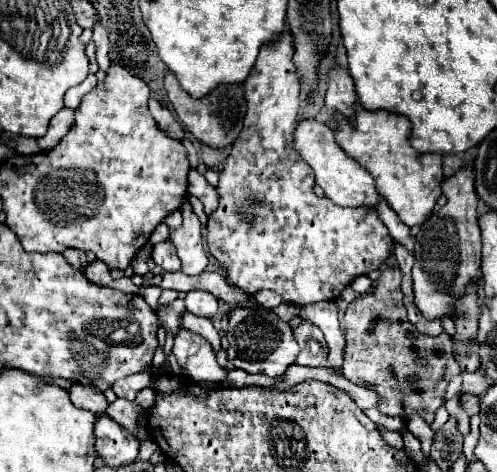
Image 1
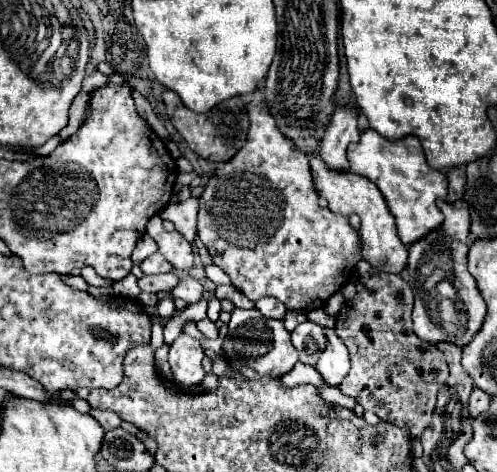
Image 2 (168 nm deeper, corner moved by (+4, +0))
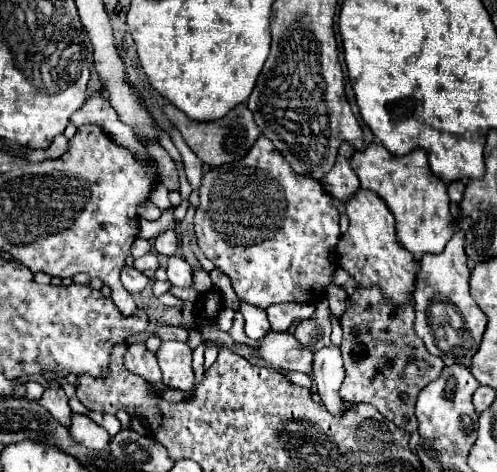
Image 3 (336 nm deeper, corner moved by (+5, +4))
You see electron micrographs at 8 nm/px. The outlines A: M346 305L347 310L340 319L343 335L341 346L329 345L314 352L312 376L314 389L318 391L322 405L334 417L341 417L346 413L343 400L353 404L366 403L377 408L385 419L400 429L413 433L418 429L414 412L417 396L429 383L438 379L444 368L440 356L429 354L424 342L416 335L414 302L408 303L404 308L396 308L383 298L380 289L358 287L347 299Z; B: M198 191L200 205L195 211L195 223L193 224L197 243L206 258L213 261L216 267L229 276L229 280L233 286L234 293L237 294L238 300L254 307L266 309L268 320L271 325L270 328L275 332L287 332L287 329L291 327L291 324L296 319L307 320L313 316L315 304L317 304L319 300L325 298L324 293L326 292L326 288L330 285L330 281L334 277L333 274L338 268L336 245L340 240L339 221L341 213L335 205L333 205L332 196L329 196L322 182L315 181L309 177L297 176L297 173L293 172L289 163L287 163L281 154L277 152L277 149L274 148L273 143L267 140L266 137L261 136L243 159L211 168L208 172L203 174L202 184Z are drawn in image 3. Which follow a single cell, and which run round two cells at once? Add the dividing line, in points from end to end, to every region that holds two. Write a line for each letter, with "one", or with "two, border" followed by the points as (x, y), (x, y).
A: two, border (340, 347), (344, 373), (339, 393), (344, 399)
B: two, border (314, 304), (310, 302), (289, 301), (272, 304), (266, 309)

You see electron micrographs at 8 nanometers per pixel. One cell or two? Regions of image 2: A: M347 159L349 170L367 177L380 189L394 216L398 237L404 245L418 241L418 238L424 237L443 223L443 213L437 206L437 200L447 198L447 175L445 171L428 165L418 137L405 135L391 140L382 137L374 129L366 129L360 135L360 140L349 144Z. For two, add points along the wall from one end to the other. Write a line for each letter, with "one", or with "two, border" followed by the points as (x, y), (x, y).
A: one

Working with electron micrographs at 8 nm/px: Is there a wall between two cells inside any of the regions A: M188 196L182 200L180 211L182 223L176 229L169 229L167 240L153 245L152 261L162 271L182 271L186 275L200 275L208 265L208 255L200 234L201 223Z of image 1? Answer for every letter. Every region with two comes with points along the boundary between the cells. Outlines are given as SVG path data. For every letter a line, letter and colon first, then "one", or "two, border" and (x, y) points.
A: two, border (167, 239), (175, 249), (181, 270)

